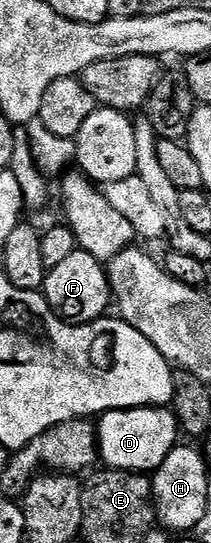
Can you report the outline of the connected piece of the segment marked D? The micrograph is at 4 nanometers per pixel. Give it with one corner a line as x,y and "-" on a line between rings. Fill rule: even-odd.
145,407
142,409
109,409
107,413
103,414
98,421
98,457
101,462
105,461
107,468
112,471
123,471
125,473
138,473
141,475
151,474
153,471
159,469
160,464
166,459
166,455
170,455
170,451
177,448
178,441
178,426
174,413
164,407

